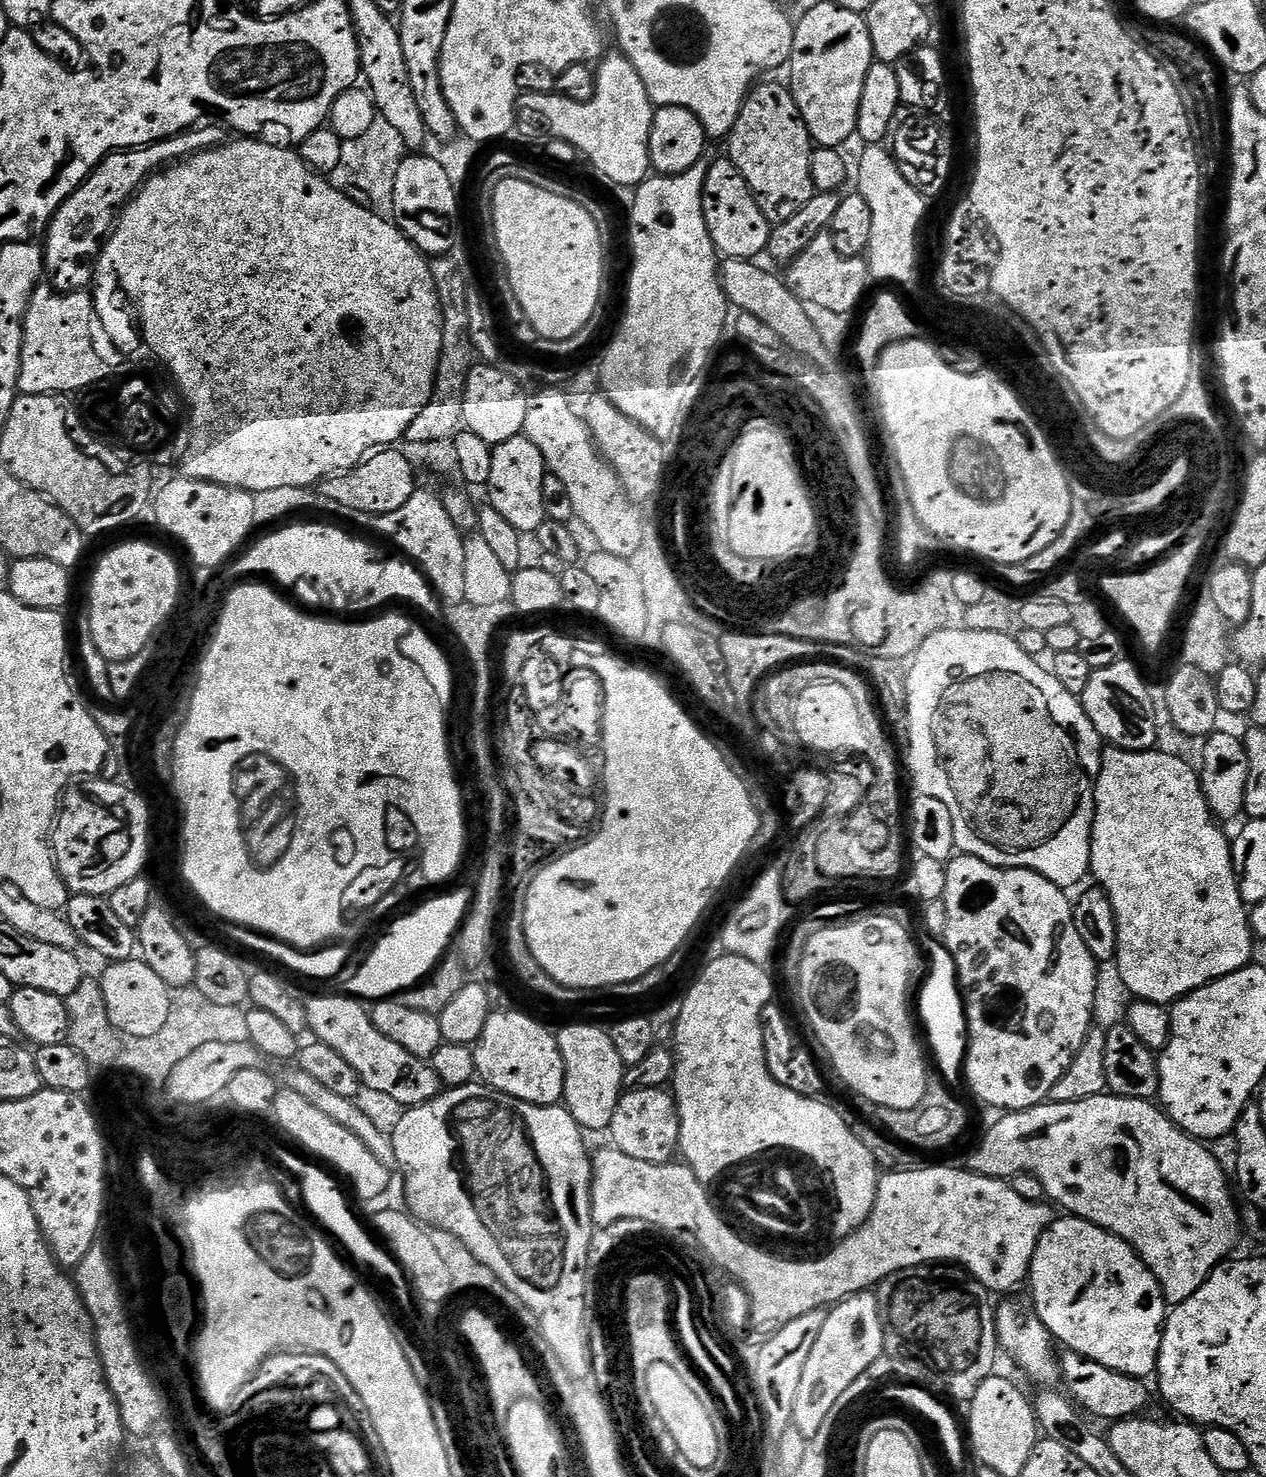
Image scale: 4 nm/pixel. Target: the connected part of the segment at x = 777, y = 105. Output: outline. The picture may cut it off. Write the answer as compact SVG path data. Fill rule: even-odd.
M757 83L744 97L744 105L740 107L732 132L726 138L726 145L728 144L726 156L734 162L742 178L746 178L768 223L775 226L786 222L786 218L794 218L794 214L798 214L798 210L802 210L802 206L806 206L806 202L810 202L810 198L817 193L812 181L814 141L804 124L804 119L800 116L791 91L785 85L783 88L780 84L759 84Z

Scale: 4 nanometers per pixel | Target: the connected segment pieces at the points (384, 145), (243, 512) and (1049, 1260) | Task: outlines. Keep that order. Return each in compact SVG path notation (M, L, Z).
M390 122L370 126L372 132L366 130L362 138L345 140L342 146L342 158L338 166L330 173L333 186L345 196L358 202L363 208L369 208L379 216L391 217L394 210L394 178L398 174L398 166L404 161L406 149L402 142L402 134L390 126Z
M177 476L176 479L168 481L161 489L155 491L152 499L152 515L157 524L169 534L171 539L182 538L190 546L192 554L202 564L216 564L234 544L242 542L240 536L249 537L246 528L254 528L253 517L254 498L253 493L242 491L240 488L223 487L217 484L212 488L212 483L200 486L195 480Z
M1068 1214L1063 1218L1053 1219L1034 1250L1030 1285L1031 1307L1036 1317L1046 1326L1053 1341L1061 1340L1069 1353L1127 1376L1151 1377L1156 1371L1166 1319L1166 1301L1160 1284L1125 1240L1079 1216Z

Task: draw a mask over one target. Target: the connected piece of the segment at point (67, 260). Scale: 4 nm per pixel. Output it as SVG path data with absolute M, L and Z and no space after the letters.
M197 126L176 136L169 136L166 140L145 144L143 148L111 152L81 182L74 194L62 201L43 233L42 247L47 283L57 292L85 291L92 283L96 257L100 255L101 247L116 223L118 210L130 199L130 189L139 188L153 172L175 161L183 160L185 156L225 143L226 135L224 136L223 131L225 132L225 129L220 126Z

